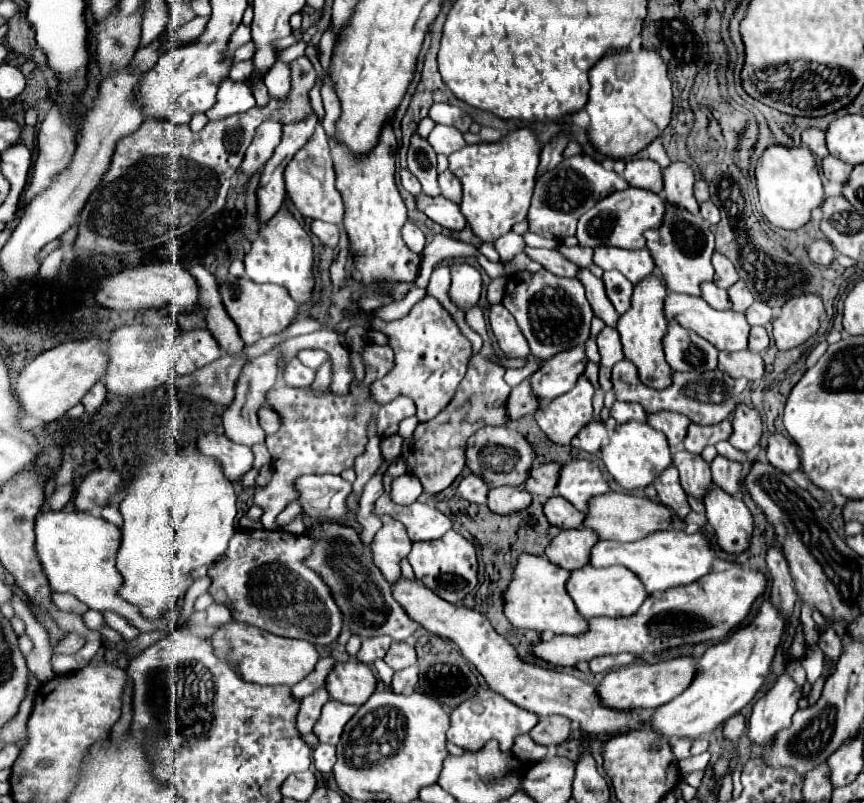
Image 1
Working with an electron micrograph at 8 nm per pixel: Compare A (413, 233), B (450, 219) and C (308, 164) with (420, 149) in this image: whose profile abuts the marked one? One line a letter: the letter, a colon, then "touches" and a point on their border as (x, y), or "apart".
A: apart
B: touches (429, 195)
C: apart

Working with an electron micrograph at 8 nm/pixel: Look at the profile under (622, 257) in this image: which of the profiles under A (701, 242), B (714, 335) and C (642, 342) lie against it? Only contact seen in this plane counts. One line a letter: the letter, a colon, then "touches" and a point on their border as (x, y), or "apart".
A: touches (652, 258)
B: apart
C: touches (644, 278)

